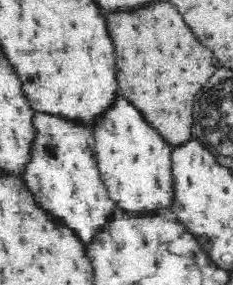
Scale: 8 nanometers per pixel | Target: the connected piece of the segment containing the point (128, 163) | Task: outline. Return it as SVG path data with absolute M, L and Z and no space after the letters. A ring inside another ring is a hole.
M119 92L109 108L99 112L93 120L94 146L96 160L103 182L110 193L110 197L117 207L131 212L144 212L144 210L160 210L168 213L172 204L171 160L170 153L173 149L171 142L161 136L149 120Z

